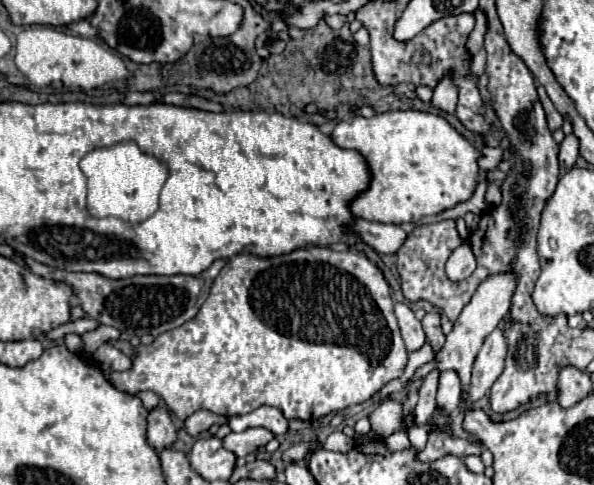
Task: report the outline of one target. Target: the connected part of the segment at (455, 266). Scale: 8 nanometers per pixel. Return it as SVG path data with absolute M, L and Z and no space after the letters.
M464 239L464 243L462 243L462 247L456 247L454 251L452 251L452 255L448 258L448 261L445 265L445 272L447 277L451 281L460 281L468 278L476 269L477 262L474 259L474 253L470 251L470 245L466 243L466 239Z

